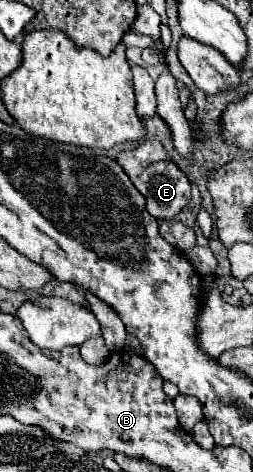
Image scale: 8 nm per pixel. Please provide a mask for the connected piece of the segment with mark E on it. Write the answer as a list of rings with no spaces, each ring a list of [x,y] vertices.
[[[144,141],[140,147],[122,151],[118,155],[118,163],[128,173],[134,187],[146,197],[146,211],[156,219],[174,219],[182,207],[190,201],[190,181],[176,167],[174,161],[154,161],[154,157],[168,157],[166,149],[158,141]]]

